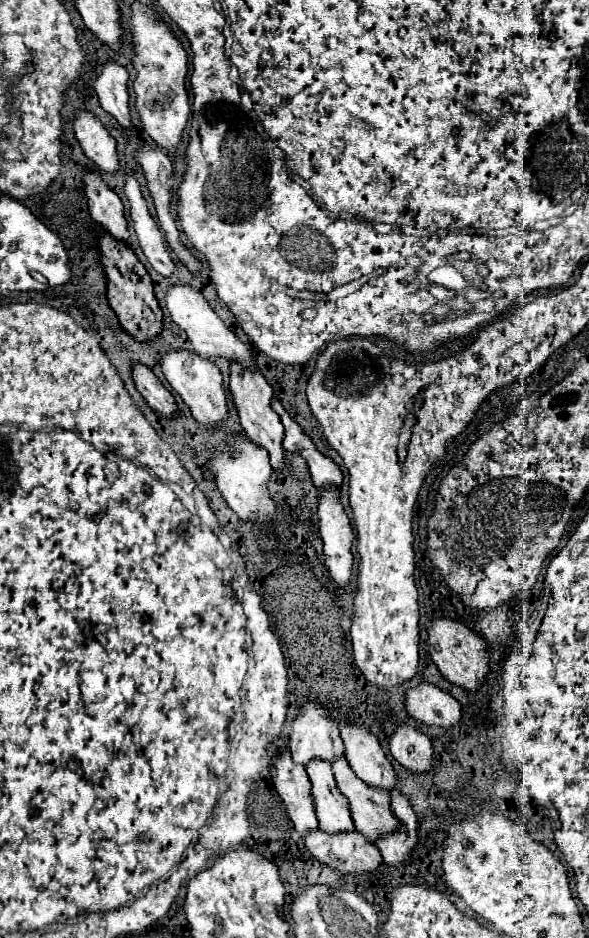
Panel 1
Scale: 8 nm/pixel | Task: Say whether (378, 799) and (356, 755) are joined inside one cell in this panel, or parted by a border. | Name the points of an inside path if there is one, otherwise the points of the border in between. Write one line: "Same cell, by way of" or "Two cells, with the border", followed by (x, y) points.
Two cells, with the border (344, 755), (353, 772), (363, 782), (366, 782), (366, 785), (388, 791)

